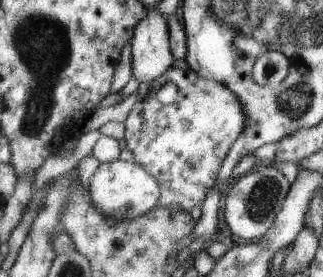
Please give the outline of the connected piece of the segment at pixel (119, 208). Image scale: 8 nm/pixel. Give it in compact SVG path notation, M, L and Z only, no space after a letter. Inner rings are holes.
M124 160L101 163L90 180L90 196L104 216L132 222L159 205L162 189L159 180L141 164Z

